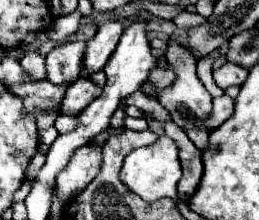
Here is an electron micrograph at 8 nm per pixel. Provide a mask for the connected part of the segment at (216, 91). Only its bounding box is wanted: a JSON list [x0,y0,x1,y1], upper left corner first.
[196,50,224,97]

